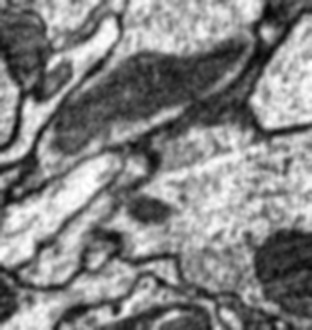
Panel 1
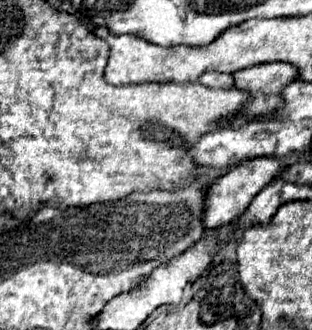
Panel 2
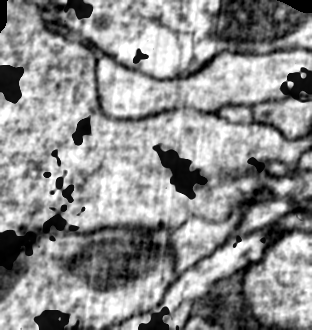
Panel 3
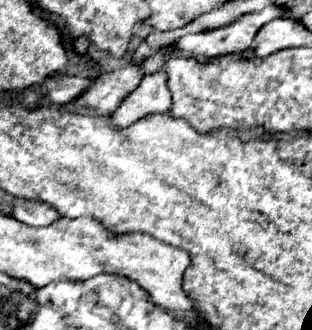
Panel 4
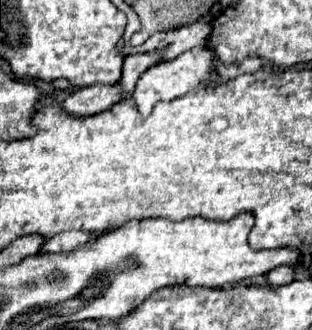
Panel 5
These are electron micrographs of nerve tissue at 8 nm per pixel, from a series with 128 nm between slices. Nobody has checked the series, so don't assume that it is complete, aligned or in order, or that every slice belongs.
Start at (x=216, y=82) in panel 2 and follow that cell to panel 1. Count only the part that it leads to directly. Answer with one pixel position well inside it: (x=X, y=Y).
(x=104, y=248)

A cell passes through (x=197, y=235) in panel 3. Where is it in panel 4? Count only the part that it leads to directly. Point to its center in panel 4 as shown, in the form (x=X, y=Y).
(x=153, y=96)

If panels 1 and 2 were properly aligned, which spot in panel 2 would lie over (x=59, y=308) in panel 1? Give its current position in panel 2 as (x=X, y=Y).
(x=240, y=41)

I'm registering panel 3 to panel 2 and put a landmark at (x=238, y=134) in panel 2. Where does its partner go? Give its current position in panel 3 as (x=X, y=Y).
(x=241, y=164)

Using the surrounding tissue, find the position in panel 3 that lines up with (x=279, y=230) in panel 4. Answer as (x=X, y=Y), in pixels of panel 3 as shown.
(x=7, y=160)

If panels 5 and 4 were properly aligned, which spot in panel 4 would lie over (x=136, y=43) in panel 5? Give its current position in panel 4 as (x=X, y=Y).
(x=160, y=45)

